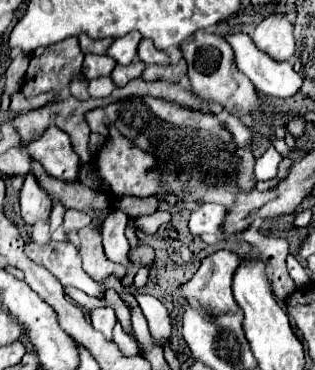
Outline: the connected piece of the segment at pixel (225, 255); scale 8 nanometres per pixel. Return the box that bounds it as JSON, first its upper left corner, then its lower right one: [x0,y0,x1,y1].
[181,251,241,313]

